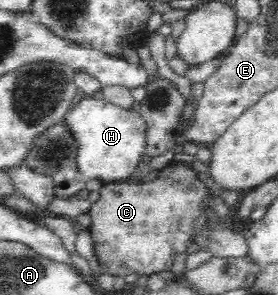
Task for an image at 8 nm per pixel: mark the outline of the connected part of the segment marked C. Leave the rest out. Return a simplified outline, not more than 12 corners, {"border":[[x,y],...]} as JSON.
{"border":[[175,162],[104,184],[89,211],[101,274],[151,275],[186,253],[210,197]]}

